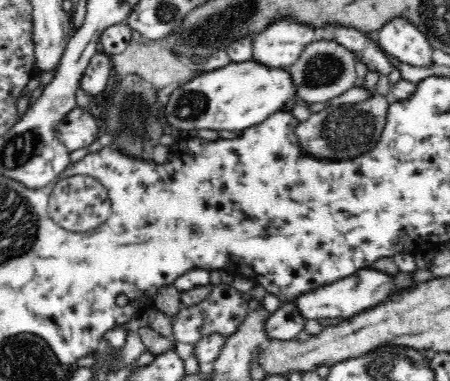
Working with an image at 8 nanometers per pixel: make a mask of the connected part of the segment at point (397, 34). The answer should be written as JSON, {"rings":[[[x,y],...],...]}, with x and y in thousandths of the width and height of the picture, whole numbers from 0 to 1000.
{"rings":[[[871,47],[836,84],[847,126],[889,163],[916,173],[960,168],[960,129],[938,81],[902,47]]]}

